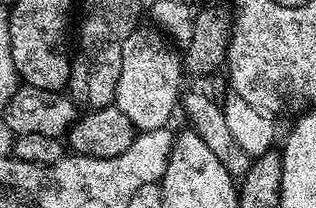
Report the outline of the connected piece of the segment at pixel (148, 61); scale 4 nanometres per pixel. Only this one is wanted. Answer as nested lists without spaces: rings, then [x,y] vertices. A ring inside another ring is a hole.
[[[137,27],[122,46],[122,74],[118,74],[114,101],[114,107],[122,110],[122,114],[126,114],[126,118],[132,123],[133,129],[141,133],[165,127],[169,123],[167,120],[171,118],[172,111],[177,111],[182,97],[181,57],[172,53],[173,45],[159,31],[148,28]]]

